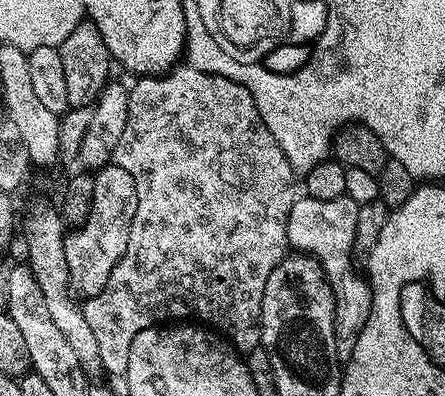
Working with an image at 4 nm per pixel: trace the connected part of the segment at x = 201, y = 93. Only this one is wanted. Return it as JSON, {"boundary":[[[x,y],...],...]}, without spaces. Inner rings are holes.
{"boundary":[[[174,67],[160,75],[141,75],[134,80],[137,82],[129,89],[127,127],[123,127],[123,135],[119,138],[119,143],[113,152],[112,164],[123,167],[123,171],[127,171],[127,175],[135,179],[137,196],[135,219],[131,223],[127,251],[123,259],[119,259],[115,271],[111,271],[111,279],[107,279],[107,287],[103,287],[99,295],[88,298],[83,308],[87,327],[91,327],[95,340],[99,343],[101,368],[106,374],[109,372],[117,379],[124,378],[127,371],[127,355],[131,351],[131,339],[135,339],[139,331],[150,329],[153,325],[168,322],[170,319],[196,319],[212,327],[222,338],[228,339],[232,348],[237,351],[258,348],[261,345],[263,291],[267,287],[267,279],[271,279],[271,271],[275,271],[275,267],[287,255],[287,219],[291,215],[291,207],[295,200],[295,192],[293,193],[295,174],[287,155],[283,155],[279,147],[278,137],[271,135],[269,125],[263,123],[259,115],[255,99],[238,81],[232,81],[223,75],[204,73],[192,67],[181,68]]]}

